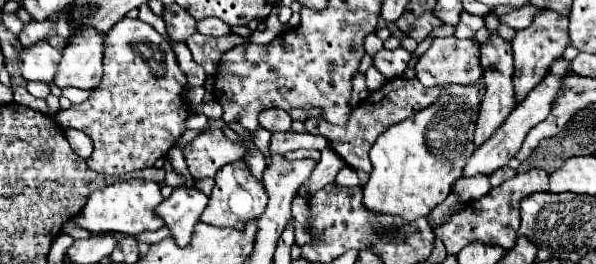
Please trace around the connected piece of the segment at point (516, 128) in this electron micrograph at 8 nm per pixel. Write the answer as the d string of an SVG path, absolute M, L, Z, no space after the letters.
M565 59L555 61L555 65L551 67L549 75L545 81L541 81L541 85L537 85L513 111L513 115L509 115L509 119L497 129L497 135L493 135L493 139L489 139L485 145L481 145L479 149L475 149L475 153L471 155L471 159L467 161L465 169L463 169L463 177L473 177L473 175L491 175L493 171L505 167L509 163L509 159L519 151L525 135L529 133L531 127L535 127L541 119L545 119L545 115L549 115L549 107L557 95L557 89L561 85L561 79L565 75L565 71L569 71L569 63Z

